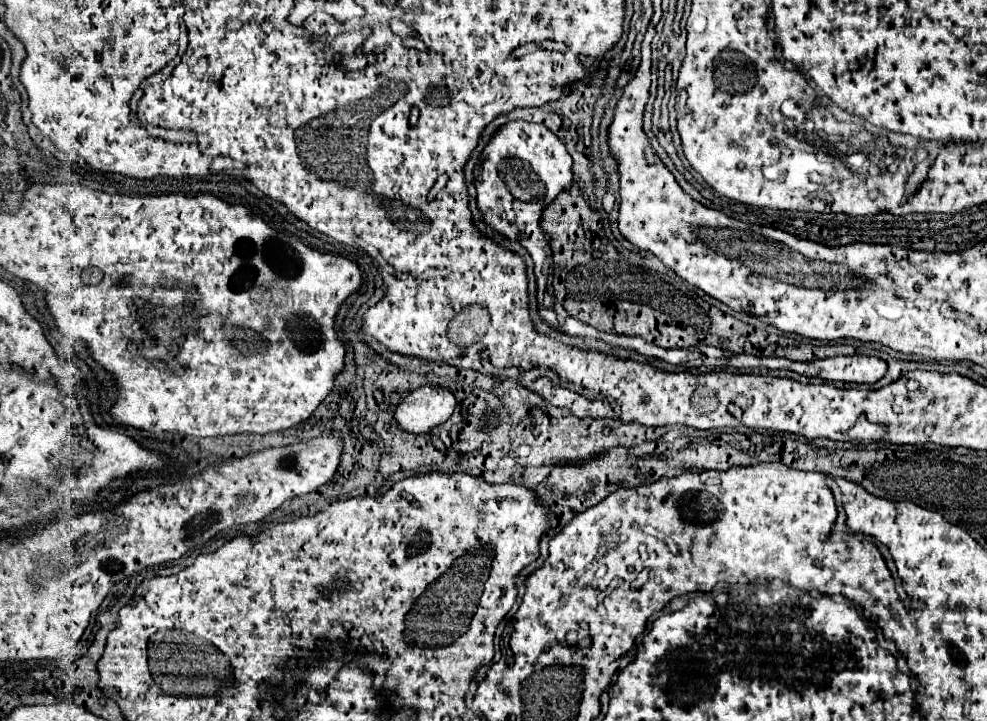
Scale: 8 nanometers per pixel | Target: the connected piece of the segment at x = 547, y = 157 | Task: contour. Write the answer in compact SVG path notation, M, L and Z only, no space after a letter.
M509 122L483 150L481 180L477 182L477 206L485 222L509 240L517 240L529 250L535 262L535 276L549 278L553 274L549 236L541 228L543 210L573 184L573 158L565 144L543 124Z

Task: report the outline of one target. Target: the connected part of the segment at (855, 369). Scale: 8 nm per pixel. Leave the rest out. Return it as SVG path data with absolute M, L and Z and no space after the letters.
M833 356L813 362L817 376L823 380L843 380L843 382L859 382L873 384L881 380L887 372L885 360L877 356Z

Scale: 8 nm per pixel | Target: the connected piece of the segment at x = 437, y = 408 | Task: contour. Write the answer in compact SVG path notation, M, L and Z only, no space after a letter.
M419 386L395 410L395 418L403 430L427 434L431 428L445 422L455 410L455 394L443 386Z

